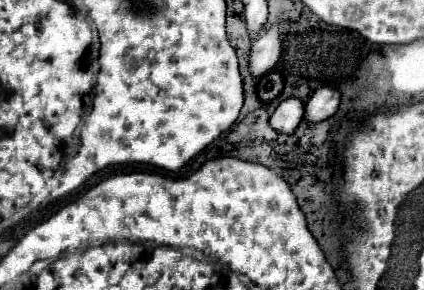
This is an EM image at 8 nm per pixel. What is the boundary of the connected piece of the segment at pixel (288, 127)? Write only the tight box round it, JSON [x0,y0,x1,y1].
[270,96,304,134]

